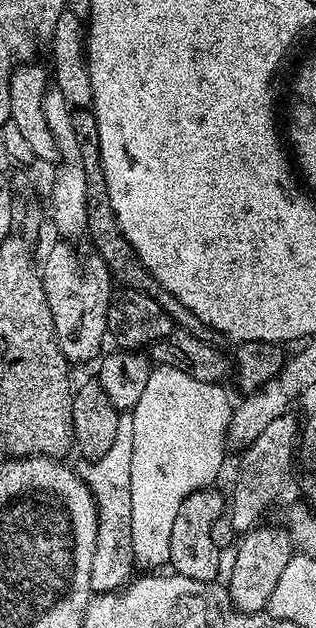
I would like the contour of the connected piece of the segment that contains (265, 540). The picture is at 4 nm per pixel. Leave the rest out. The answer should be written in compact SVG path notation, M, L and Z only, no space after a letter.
M264 524L255 526L245 533L237 541L236 551L233 553L235 554L234 565L230 568L228 591L230 603L235 608L239 608L241 612L260 612L267 607L272 590L275 589L276 582L280 579L280 574L283 573L291 556L296 552L285 527L273 528L270 524Z

